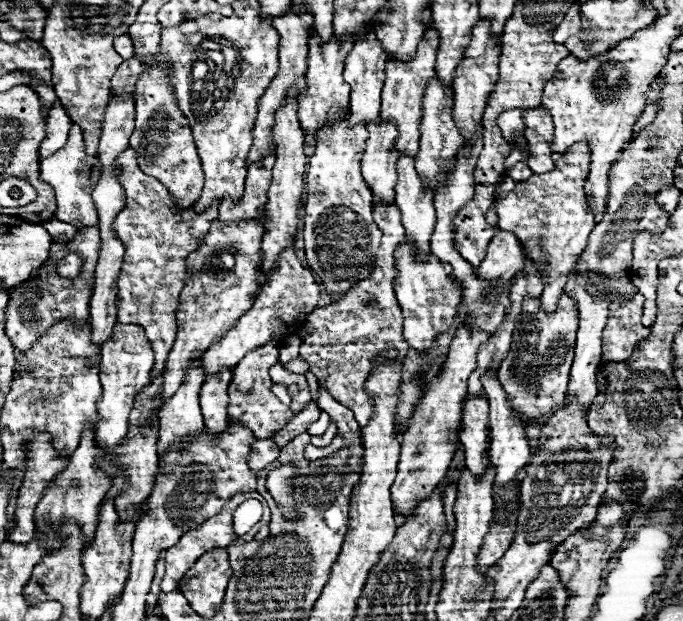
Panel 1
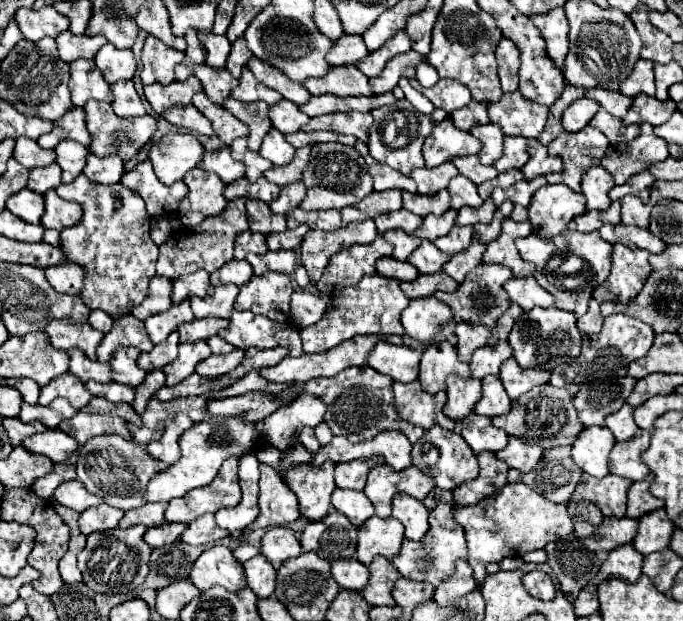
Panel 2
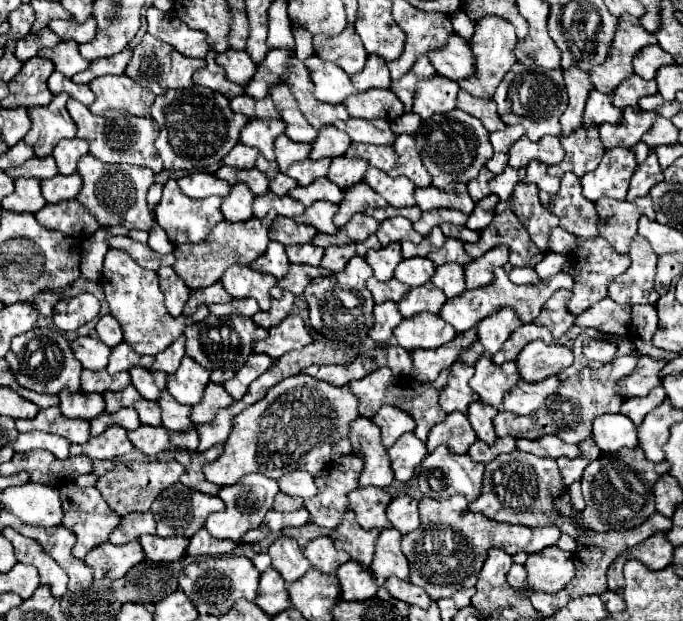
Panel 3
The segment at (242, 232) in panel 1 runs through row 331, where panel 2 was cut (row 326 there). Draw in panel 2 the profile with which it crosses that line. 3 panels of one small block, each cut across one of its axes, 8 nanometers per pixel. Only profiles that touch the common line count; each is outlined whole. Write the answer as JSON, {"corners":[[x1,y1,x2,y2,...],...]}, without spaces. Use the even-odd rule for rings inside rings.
{"corners":[[202,318,202,320,192,320,188,324,180,324,180,342,198,342,198,340,208,340,210,336,218,334,218,330,228,328,228,320,222,318]]}

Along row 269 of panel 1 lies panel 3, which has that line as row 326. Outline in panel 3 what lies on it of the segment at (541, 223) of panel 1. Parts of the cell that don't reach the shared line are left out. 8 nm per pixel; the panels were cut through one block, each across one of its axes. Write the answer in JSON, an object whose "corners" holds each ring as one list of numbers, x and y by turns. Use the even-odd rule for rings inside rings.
{"corners":[[556,290,552,298,542,306,540,314,536,316,536,326,546,326,554,338,560,338,574,326,574,316,568,312,568,300,572,298,570,290]]}

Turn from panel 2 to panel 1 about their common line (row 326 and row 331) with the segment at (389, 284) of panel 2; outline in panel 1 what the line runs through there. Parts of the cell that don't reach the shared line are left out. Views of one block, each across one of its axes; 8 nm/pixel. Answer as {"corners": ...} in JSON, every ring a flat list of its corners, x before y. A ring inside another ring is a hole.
{"corners":[[374,204,374,222,384,232,382,244,376,252,374,270,372,274,350,288,348,294,344,294,338,302,326,304,324,308,316,308,312,314,306,316,308,334,302,338,300,356,310,364,312,374,318,378,318,384,326,388,340,404,350,408,358,420,360,426,368,424,370,416,374,414,374,400,366,394,364,382,372,370,372,358,376,354,386,352,386,348,398,348,400,360,406,356,408,344,402,334,402,310,398,308,396,296,394,296,394,278,396,278,396,262,394,262,394,250,404,238,404,226,400,224,400,208,396,204,380,204,376,208],[376,298,376,306,370,308,368,300]]}

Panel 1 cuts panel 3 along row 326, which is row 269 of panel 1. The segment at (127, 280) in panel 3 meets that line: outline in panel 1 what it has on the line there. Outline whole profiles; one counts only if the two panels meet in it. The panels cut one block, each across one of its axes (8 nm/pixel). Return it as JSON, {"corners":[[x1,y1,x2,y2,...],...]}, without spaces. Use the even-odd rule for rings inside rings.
{"corners":[[130,148,122,152,118,164,124,166,120,184,126,190,126,208,116,216,114,222,116,234,126,246,124,264,118,276,118,322,144,326,156,356,152,368,152,378,156,378,164,370,166,356,176,340,176,306,188,280,186,258,198,248,200,238,210,228,210,222,218,218,218,204,210,204,204,212,194,212,194,206,180,210,168,188,138,168]]}

